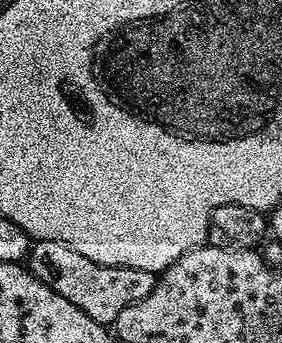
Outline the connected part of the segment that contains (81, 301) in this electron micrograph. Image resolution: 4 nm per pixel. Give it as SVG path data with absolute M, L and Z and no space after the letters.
M33 241L27 254L27 268L39 283L47 283L55 295L63 295L63 299L75 303L83 315L91 315L91 319L106 327L112 326L123 307L147 299L158 279L158 274L139 271L135 267L100 265L58 241Z

